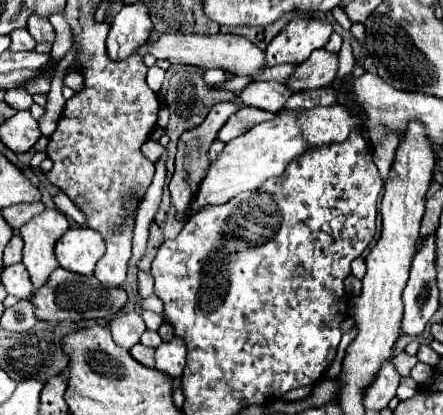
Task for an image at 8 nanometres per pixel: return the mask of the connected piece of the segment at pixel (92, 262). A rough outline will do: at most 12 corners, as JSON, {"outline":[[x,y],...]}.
{"outline":[[71,227],[55,245],[59,265],[93,275],[103,237]]}

